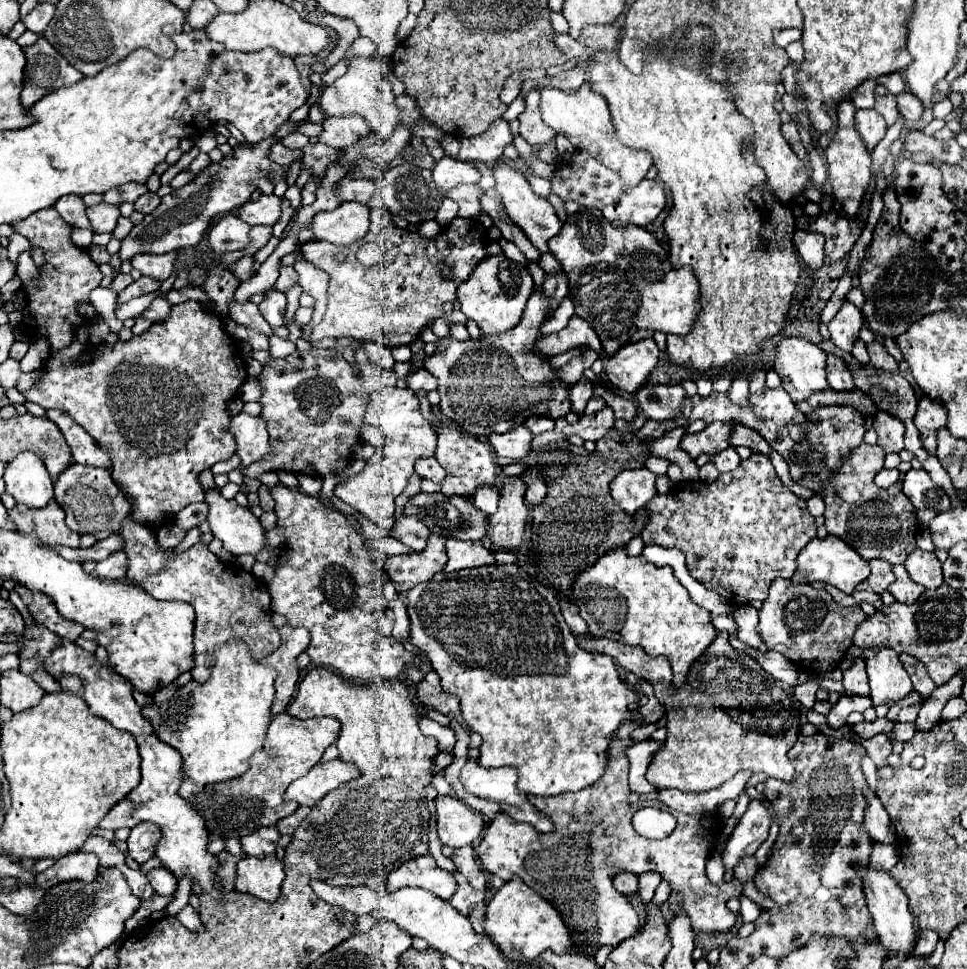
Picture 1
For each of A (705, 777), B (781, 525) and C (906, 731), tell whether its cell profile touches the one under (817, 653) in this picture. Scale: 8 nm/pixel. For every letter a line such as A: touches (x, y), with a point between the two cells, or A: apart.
A: apart
B: touches (771, 584)
C: apart

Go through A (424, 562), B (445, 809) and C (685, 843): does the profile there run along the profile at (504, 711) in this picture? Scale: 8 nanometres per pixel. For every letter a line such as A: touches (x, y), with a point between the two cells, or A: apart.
A: touches (424, 581)
B: apart
C: touches (595, 780)

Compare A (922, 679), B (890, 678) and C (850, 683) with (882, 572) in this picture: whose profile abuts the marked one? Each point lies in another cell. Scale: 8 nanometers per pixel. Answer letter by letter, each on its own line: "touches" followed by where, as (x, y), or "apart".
A: apart
B: apart
C: apart

